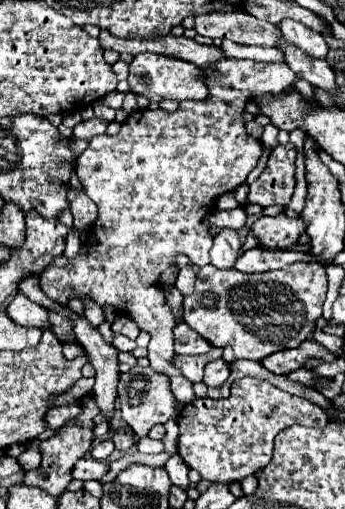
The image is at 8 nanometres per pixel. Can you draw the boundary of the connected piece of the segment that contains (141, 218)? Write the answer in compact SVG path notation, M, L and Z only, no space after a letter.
M228 58L220 60L218 64L212 64L204 70L206 82L210 86L210 98L204 102L182 102L182 106L176 112L164 112L160 108L156 110L136 110L128 116L128 120L122 124L120 134L116 136L94 136L88 144L88 148L80 154L76 174L86 190L86 196L98 204L98 220L94 224L94 236L98 244L92 252L86 252L84 248L74 260L68 260L64 256L58 256L52 260L52 264L40 274L40 286L42 290L62 302L68 304L68 298L72 294L78 294L80 300L96 300L100 306L110 304L130 316L140 330L150 332L152 340L148 344L148 359L150 366L156 372L162 372L172 382L172 392L178 402L188 404L194 400L192 382L186 380L174 366L172 356L174 352L174 318L170 308L164 302L162 288L158 284L158 276L174 264L176 254L190 254L192 264L206 266L210 264L210 248L212 248L212 236L208 228L202 224L204 216L214 208L214 202L220 194L232 192L236 186L240 186L246 176L256 168L258 160L262 158L264 146L260 140L252 138L244 130L242 112L246 102L252 96L268 94L268 92L282 92L284 88L292 86L296 82L296 74L286 64L264 64L254 60L238 60Z

